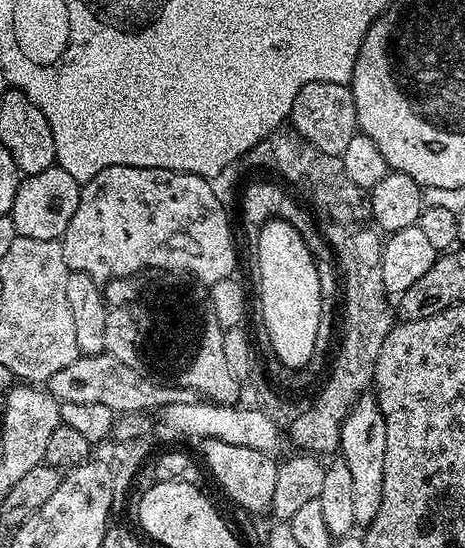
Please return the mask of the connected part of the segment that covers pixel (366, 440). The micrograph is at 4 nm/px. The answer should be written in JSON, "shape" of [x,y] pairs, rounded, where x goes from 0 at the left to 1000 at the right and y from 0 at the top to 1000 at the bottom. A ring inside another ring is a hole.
{"shape":[[[806,723],[774,724],[755,734],[731,774],[731,808],[727,827],[751,852],[753,903],[757,905],[759,947],[774,962],[789,962],[806,947],[822,911],[822,843],[826,838],[826,766],[817,755],[817,739]]]}

